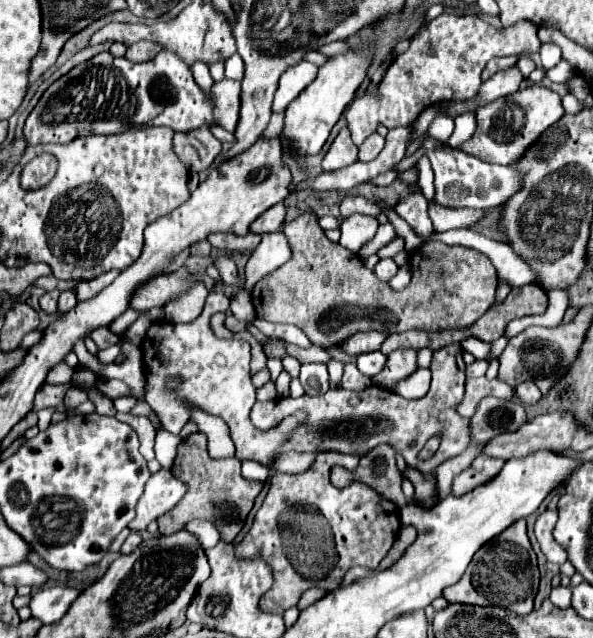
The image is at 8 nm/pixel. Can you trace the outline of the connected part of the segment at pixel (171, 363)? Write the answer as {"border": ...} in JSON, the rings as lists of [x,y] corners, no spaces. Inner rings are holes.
{"border":[[[209,293],[203,313],[189,325],[175,325],[169,321],[153,323],[143,341],[143,363],[145,363],[145,401],[157,413],[161,425],[179,435],[183,425],[191,419],[193,409],[201,409],[211,415],[219,415],[231,429],[231,439],[237,447],[237,459],[251,459],[271,469],[275,449],[284,445],[291,431],[305,421],[305,413],[291,415],[269,431],[259,431],[249,419],[250,410],[256,402],[256,388],[251,383],[251,347],[239,339],[217,339],[209,327],[211,315],[229,309],[231,299],[223,293]],[[181,375],[181,391],[167,391],[165,379]],[[185,395],[185,397],[181,397]]]}

